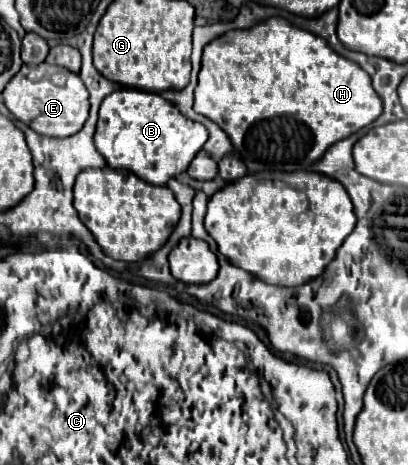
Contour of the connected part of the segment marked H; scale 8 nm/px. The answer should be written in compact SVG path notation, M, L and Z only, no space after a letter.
M274 16L274 18L262 20L256 26L246 28L246 30L230 30L230 32L214 38L212 42L208 42L204 46L202 68L200 68L200 74L198 74L198 86L194 90L194 110L198 114L204 114L210 120L214 120L228 134L228 138L232 140L232 146L238 150L242 162L248 166L248 170L252 174L254 172L260 172L260 170L286 170L286 172L292 172L292 170L308 170L310 164L314 164L328 150L328 146L336 144L338 140L348 138L350 134L358 132L366 124L374 122L382 114L382 100L374 92L372 82L370 82L370 76L356 62L352 62L352 60L336 54L324 42L324 38L320 38L320 36L316 36L316 34L312 34L308 30L300 30L300 28L288 24L284 18Z

